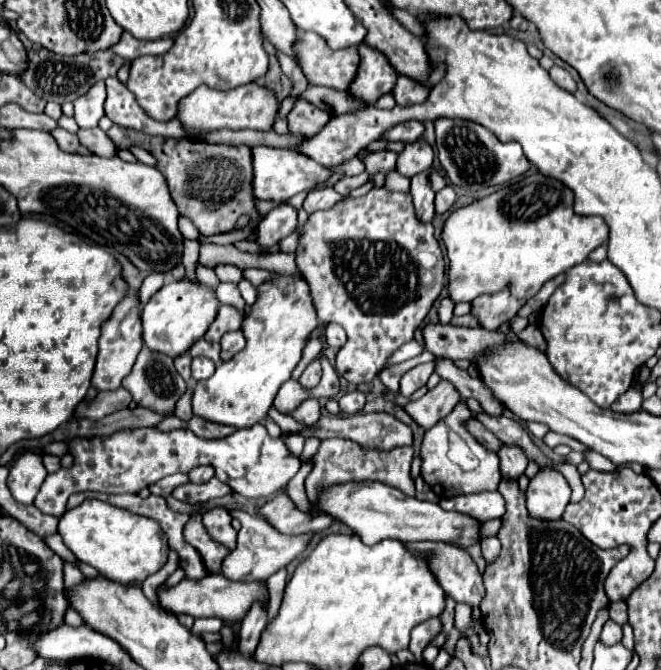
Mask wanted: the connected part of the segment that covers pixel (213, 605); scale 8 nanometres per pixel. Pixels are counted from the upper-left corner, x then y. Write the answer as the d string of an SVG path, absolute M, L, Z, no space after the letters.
M207 574L201 580L185 578L175 586L161 584L157 586L157 598L159 598L159 604L175 616L179 614L189 614L193 618L217 616L225 620L227 624L231 624L235 620L243 620L245 612L251 608L255 600L267 602L267 588L261 582L231 582L221 574Z

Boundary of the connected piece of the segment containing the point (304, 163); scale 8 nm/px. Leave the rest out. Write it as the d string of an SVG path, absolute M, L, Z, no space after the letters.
M253 146L251 152L253 152L253 198L255 200L285 202L297 192L311 190L315 188L315 184L321 184L329 178L329 170L325 166L293 150L273 148L273 146Z

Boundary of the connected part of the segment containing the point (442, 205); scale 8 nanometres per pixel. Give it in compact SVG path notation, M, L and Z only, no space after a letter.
M445 186L443 190L439 190L439 192L435 194L435 212L437 212L437 214L447 212L447 210L453 206L453 202L455 202L455 192L453 192L451 186Z

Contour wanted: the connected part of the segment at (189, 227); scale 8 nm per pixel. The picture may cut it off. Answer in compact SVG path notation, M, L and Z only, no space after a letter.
M179 216L179 230L185 238L199 238L199 230L193 226L193 222L189 222L189 218L185 216Z

